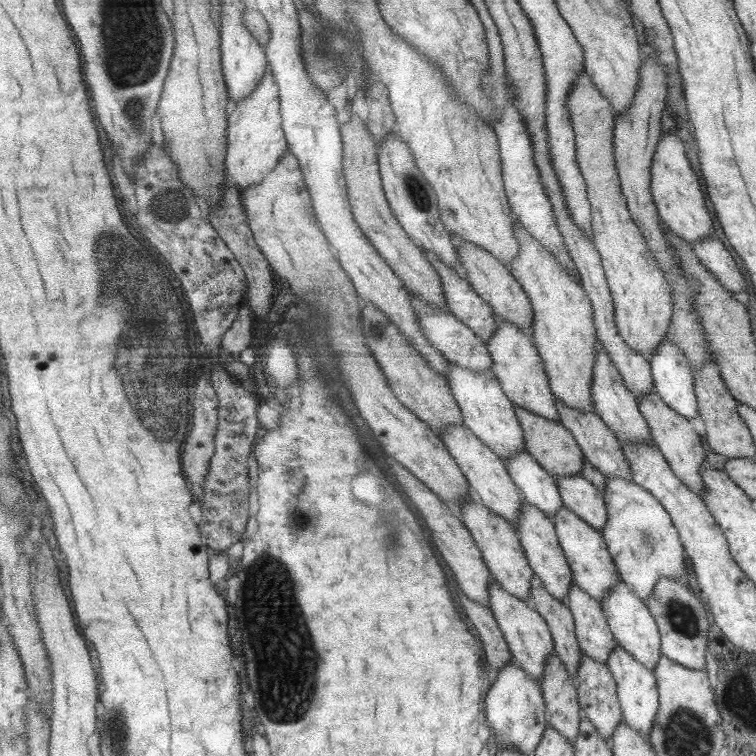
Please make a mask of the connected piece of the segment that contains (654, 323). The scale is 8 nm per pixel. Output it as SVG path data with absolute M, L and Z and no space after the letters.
M588 73L578 74L578 78L572 83L574 86L570 86L566 109L570 113L570 124L574 127L576 161L586 181L586 193L591 205L590 225L594 231L593 242L601 256L605 277L611 290L616 326L626 344L650 361L654 356L654 350L668 335L668 328L674 314L672 288L627 208L626 197L621 189L621 180L615 168L614 108L594 86Z

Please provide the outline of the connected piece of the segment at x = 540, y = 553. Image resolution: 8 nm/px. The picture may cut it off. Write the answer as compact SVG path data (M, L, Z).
M524 502L520 508L520 514L518 514L515 530L536 579L554 598L567 604L568 588L573 582L573 574L564 550L560 546L552 518L536 506Z

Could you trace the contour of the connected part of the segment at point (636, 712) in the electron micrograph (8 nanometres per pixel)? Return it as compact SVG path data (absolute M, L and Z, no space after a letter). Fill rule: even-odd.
M616 644L607 666L612 672L617 684L617 696L623 714L623 722L626 722L632 730L638 730L642 736L649 738L654 718L659 710L659 692L657 678L653 670L648 670L641 662L626 652L622 646Z

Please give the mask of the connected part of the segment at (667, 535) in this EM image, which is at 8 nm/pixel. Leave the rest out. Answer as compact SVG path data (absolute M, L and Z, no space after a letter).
M607 478L603 491L608 518L601 530L608 551L622 581L646 603L660 578L672 578L687 584L686 555L678 529L662 503L634 482Z

